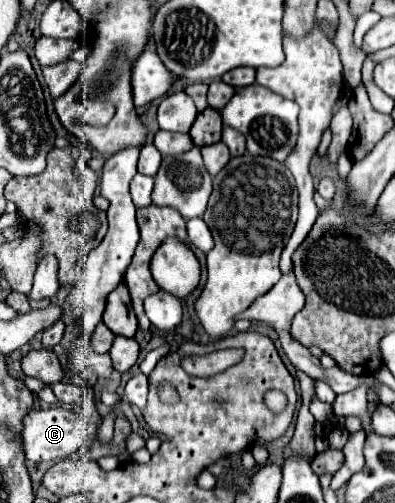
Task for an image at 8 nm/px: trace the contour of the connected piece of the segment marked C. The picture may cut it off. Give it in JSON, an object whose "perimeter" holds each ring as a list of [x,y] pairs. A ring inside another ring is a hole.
{"perimeter":[[[52,406],[52,408],[40,408],[40,410],[30,410],[24,416],[24,452],[26,458],[32,462],[58,462],[64,460],[66,456],[74,454],[80,450],[86,442],[86,420],[78,416],[76,412],[62,408],[62,406]]]}

